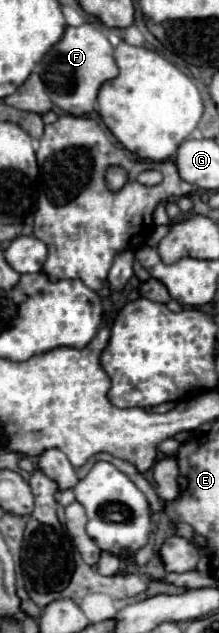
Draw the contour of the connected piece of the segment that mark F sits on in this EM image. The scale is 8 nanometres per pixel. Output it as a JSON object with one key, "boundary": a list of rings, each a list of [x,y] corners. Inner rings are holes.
{"boundary":[[[92,24],[82,26],[66,26],[64,36],[46,52],[44,60],[40,60],[36,72],[44,80],[50,100],[68,114],[84,116],[94,110],[94,102],[98,96],[100,86],[106,80],[118,76],[118,68],[112,56],[112,44],[104,36],[102,30],[94,28]]]}

